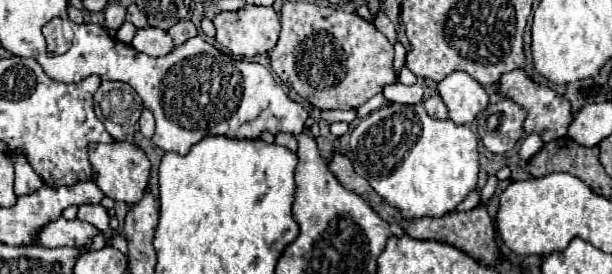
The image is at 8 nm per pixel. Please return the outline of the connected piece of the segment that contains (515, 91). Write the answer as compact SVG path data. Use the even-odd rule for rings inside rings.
M516 69L516 71L510 71L510 73L502 75L502 79L500 79L500 91L506 97L510 97L514 103L522 105L528 111L526 121L524 121L524 131L528 135L530 133L538 133L544 139L544 143L550 143L554 139L566 137L568 127L570 127L570 123L574 119L574 113L572 113L570 101L564 95L556 93L554 89L550 89L546 85L540 85L540 83L532 81L524 69Z

